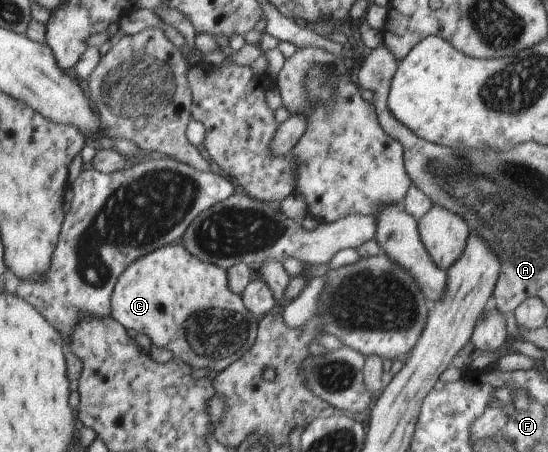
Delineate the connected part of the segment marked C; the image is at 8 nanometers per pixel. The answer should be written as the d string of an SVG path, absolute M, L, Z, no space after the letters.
M180 242L144 256L121 275L112 294L112 316L126 329L146 334L152 345L169 349L175 358L186 362L193 370L208 368L219 373L253 348L261 321L245 306L243 296L232 291L227 269L199 260Z

